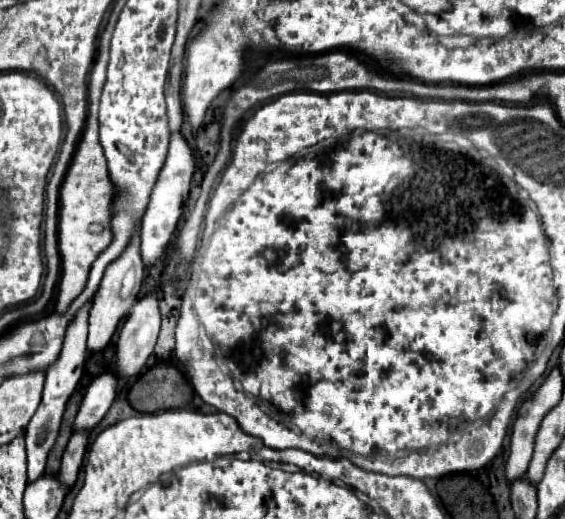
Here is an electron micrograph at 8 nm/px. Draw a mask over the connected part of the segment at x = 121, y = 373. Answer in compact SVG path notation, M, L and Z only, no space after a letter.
M150 294L142 302L134 304L130 316L126 318L126 322L120 330L120 336L116 342L116 368L114 368L118 378L134 378L140 374L142 366L146 364L146 360L150 358L150 354L154 350L158 332L160 332L160 310L158 310L156 298Z

